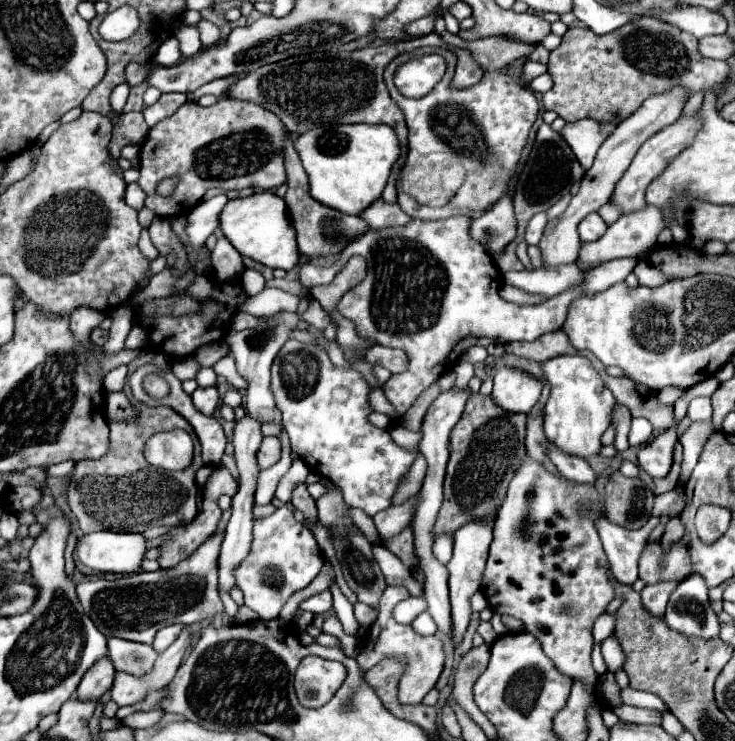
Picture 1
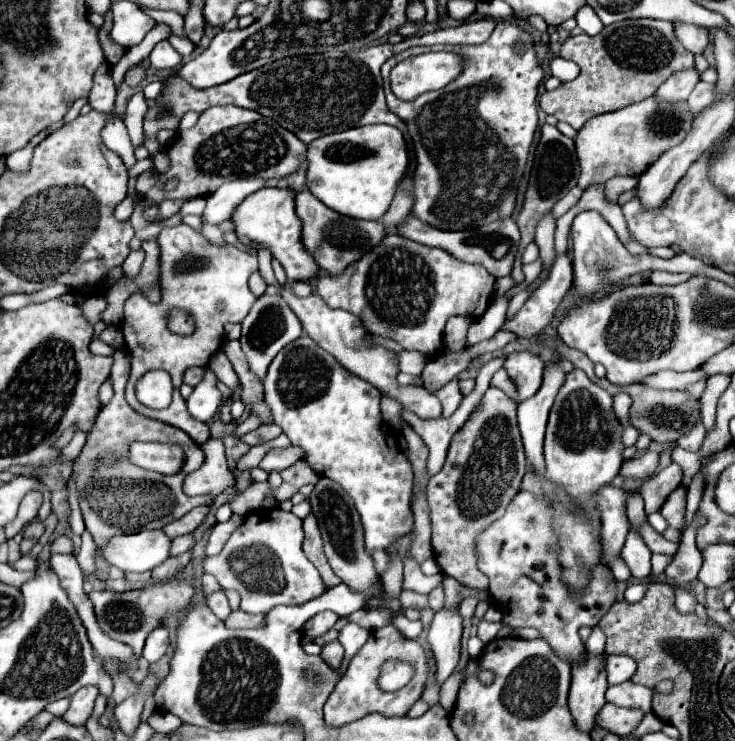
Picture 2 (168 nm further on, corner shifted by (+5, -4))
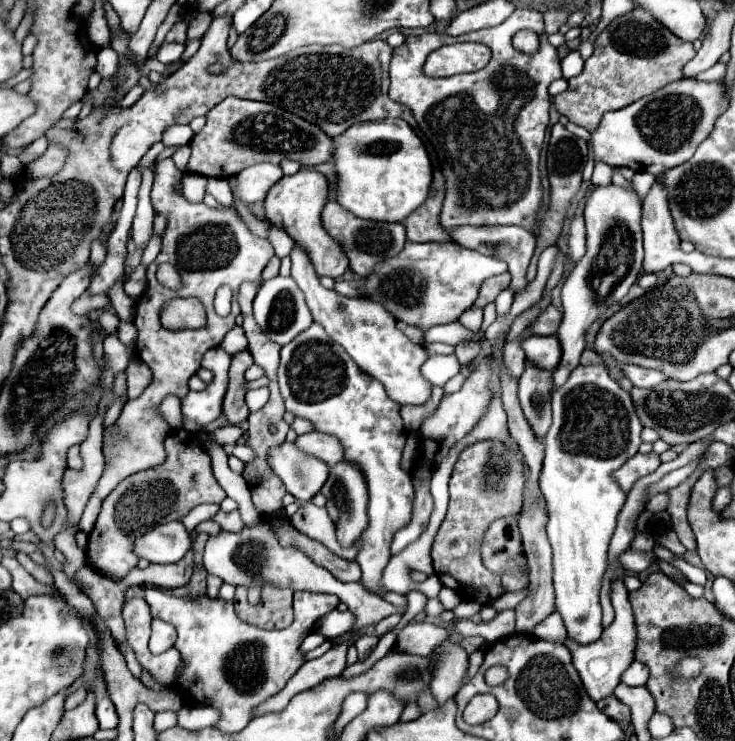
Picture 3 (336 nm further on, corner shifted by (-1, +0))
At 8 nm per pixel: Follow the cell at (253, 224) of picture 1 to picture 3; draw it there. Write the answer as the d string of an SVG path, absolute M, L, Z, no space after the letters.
M301 169L295 175L283 177L279 179L267 193L265 201L263 201L263 209L265 209L265 219L271 225L283 227L287 231L287 235L303 247L303 251L307 253L309 261L315 267L315 273L319 277L327 275L327 277L341 277L349 265L347 265L347 257L343 257L343 251L339 251L339 245L335 245L335 241L331 241L331 237L327 237L327 233L323 233L323 227L319 223L319 213L323 209L327 201L327 179L313 171L313 169Z

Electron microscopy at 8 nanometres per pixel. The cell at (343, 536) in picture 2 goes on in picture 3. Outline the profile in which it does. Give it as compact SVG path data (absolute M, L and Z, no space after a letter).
M337 463L331 467L321 493L327 497L325 507L327 507L329 517L335 521L337 541L341 543L341 547L351 547L353 541L367 527L367 487L363 481L363 473L359 473L359 469L355 469L355 465Z

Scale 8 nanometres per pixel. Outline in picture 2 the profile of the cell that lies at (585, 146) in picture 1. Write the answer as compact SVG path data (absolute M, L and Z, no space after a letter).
M649 97L643 99L641 103L633 103L627 105L619 111L611 111L611 113L603 113L597 115L593 119L589 119L577 133L575 137L575 145L577 145L577 157L579 157L579 165L581 165L581 177L579 177L579 187L587 189L589 185L595 183L605 183L607 179L615 177L615 175L633 175L639 177L649 165L653 165L667 149L679 145L685 135L691 129L691 121L693 117L689 117L689 109L685 109L687 101L677 101L677 105L669 105L667 101L657 101L657 97Z

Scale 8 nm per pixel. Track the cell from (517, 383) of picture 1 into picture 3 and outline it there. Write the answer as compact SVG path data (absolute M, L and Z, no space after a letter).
M553 335L551 337L527 337L521 343L521 347L525 351L525 359L537 369L551 371L559 363L561 349L559 349L559 341L555 341Z

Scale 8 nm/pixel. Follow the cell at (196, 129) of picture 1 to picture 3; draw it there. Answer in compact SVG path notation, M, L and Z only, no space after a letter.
M227 97L207 113L205 127L191 139L187 173L229 179L255 163L267 161L279 165L283 161L283 145L285 159L299 161L305 167L315 167L331 159L331 137L327 137L317 125L269 103Z

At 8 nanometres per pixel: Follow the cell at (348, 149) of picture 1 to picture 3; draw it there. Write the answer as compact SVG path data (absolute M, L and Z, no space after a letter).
M403 119L357 123L333 137L333 165L337 173L337 203L361 219L403 223L405 217L425 201L431 185L431 161L427 151Z

